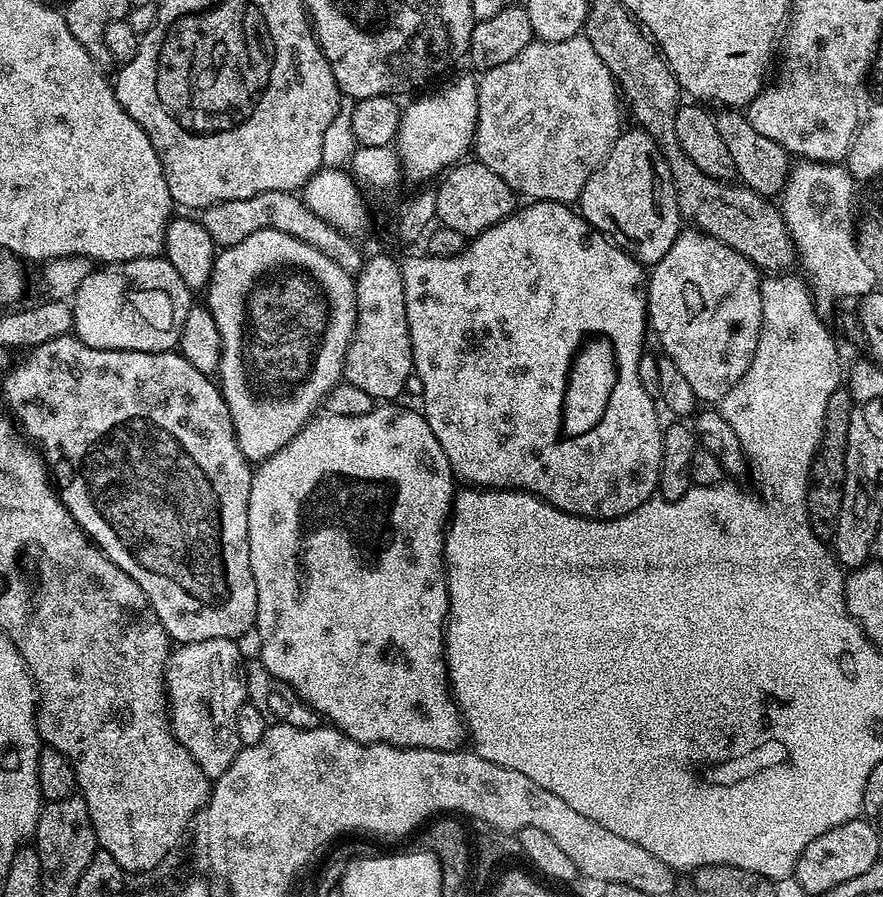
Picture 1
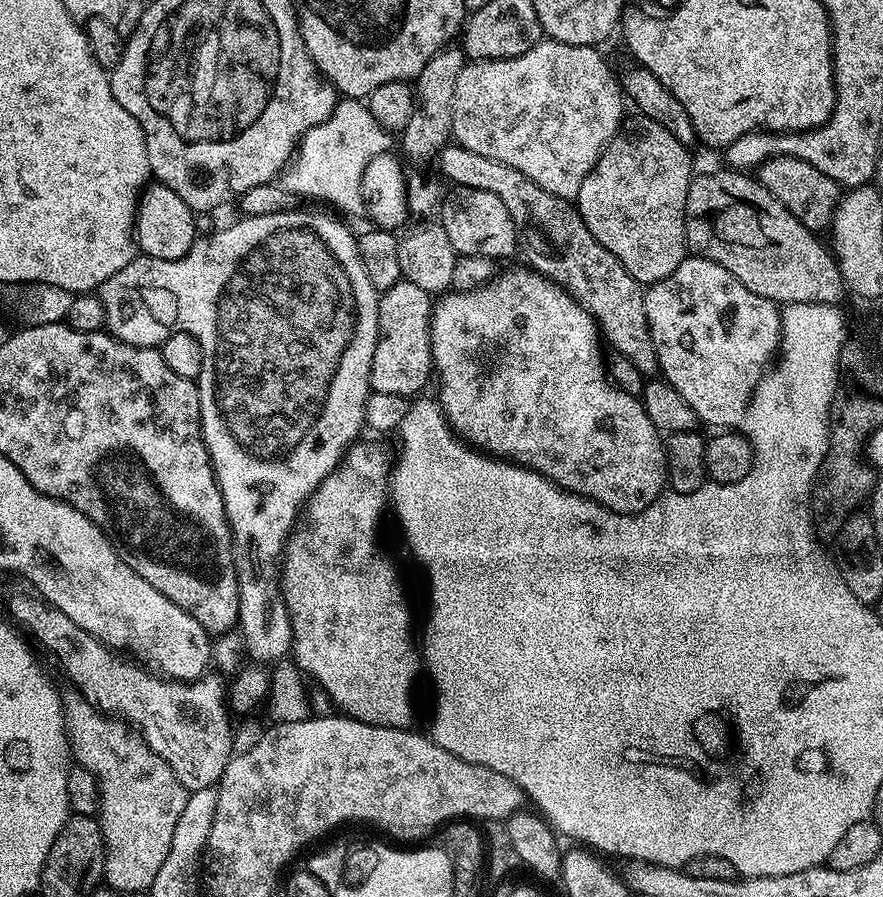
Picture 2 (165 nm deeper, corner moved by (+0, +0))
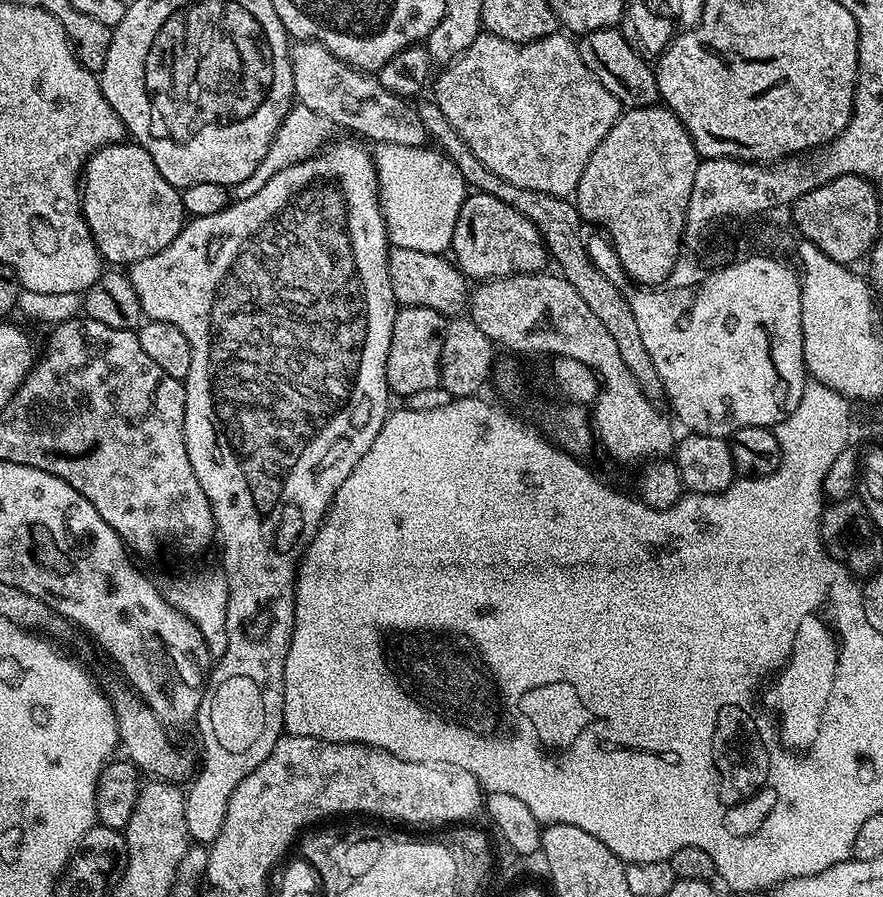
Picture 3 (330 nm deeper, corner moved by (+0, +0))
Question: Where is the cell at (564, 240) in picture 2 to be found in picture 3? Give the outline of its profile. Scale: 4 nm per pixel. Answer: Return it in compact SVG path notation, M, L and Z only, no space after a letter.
M297 41L290 49L296 100L322 114L335 127L346 128L373 145L397 144L423 148L429 143L424 120L409 101L388 93L375 75L352 68L316 41Z

